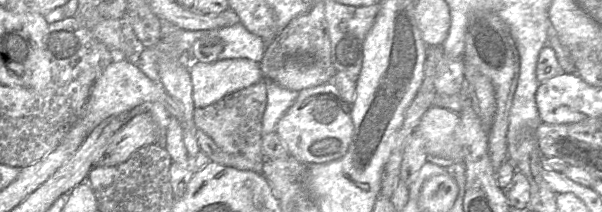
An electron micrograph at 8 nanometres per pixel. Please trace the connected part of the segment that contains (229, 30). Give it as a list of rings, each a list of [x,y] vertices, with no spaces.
[[[242,23],[219,29],[217,35],[224,45],[219,60],[244,58],[260,63],[268,44]]]

